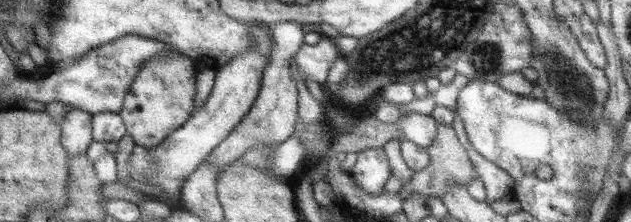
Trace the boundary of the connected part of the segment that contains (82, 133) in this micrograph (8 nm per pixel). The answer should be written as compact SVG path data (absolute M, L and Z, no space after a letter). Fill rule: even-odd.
M75 108L68 112L68 115L62 122L64 131L64 145L73 156L80 156L89 150L89 146L96 141L94 137L93 113Z

